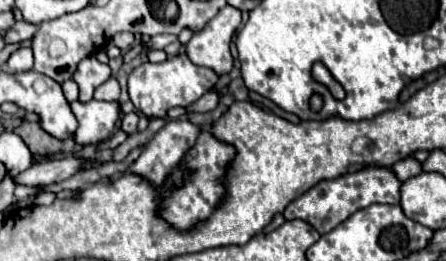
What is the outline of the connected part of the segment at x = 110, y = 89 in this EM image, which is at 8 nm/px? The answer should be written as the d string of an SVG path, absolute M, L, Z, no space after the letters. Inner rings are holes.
M110 77L106 83L102 83L100 87L94 89L94 99L102 99L102 101L116 101L120 97L120 85L114 77Z

